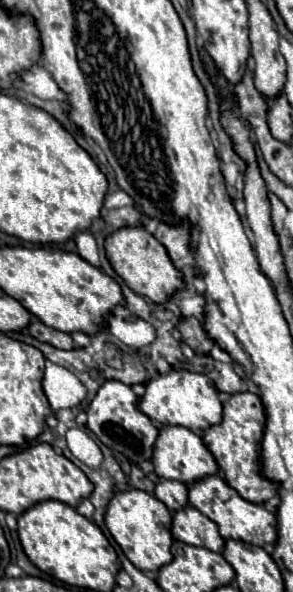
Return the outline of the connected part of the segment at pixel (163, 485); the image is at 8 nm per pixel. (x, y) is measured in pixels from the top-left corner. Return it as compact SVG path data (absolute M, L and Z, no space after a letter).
M162 480L162 482L156 486L154 494L156 494L156 498L162 500L172 512L188 506L188 486L186 486L184 482Z

